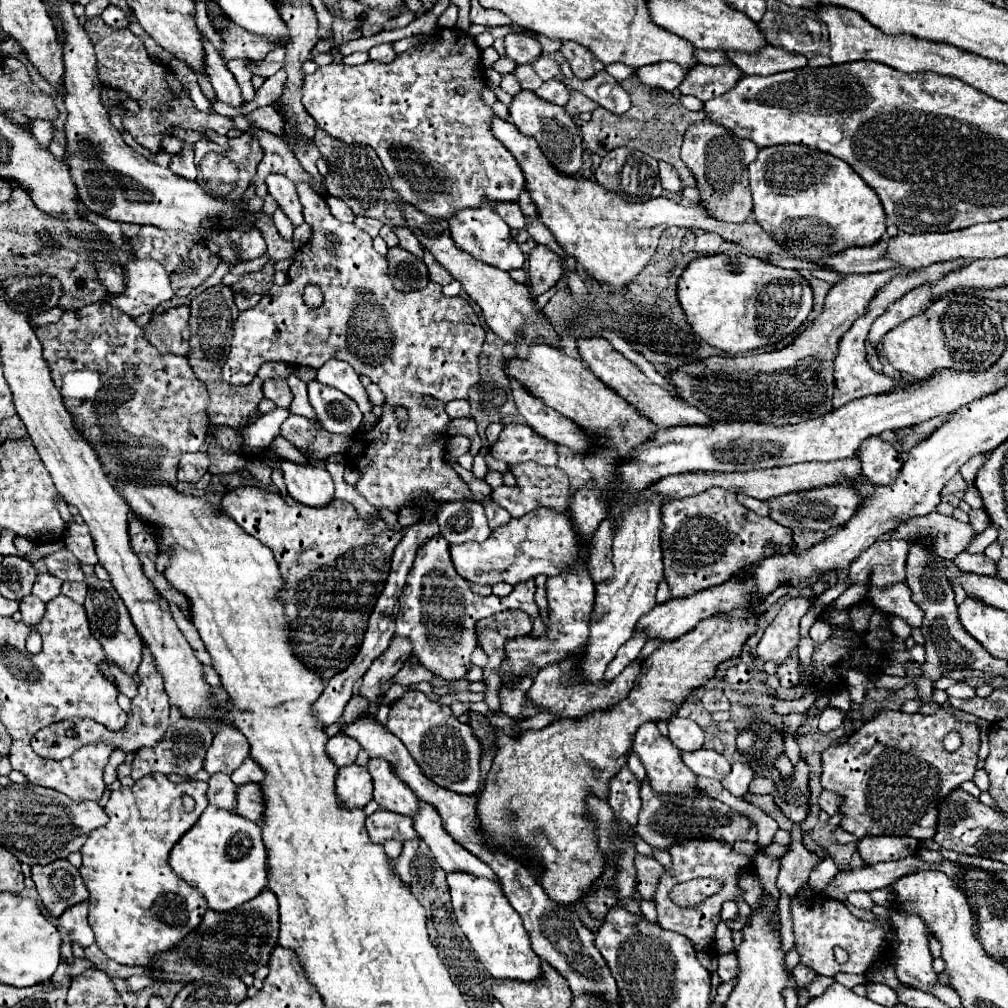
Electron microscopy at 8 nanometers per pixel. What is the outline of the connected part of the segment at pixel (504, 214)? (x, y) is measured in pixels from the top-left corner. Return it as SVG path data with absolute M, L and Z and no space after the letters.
M497 202L493 208L499 212L499 216L505 220L505 224L507 224L509 228L515 228L515 230L525 228L525 216L523 216L523 212L521 212L521 208L519 208L517 202L515 202L515 204Z

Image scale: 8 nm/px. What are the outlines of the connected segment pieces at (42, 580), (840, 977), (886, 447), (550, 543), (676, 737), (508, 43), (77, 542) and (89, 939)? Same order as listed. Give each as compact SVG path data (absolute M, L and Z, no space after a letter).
M39 574L35 584L33 584L33 594L37 598L41 598L43 602L49 602L51 598L59 596L61 594L61 580L57 576L51 576L51 574Z
M838 973L834 976L834 981L842 984L843 986L852 989L857 984L863 984L865 982L864 975L855 975L848 973Z
M879 436L863 440L859 448L859 458L863 462L863 476L875 486L889 486L899 476L903 466L901 456L889 442L883 442Z
M535 508L527 516L513 518L507 526L501 526L491 532L485 542L465 542L451 544L451 558L455 570L477 584L497 584L497 582L525 582L539 574L557 576L563 570L575 570L589 562L591 544L585 542L573 524L569 510L555 512L553 508Z
M673 716L669 720L669 738L683 752L695 752L703 746L703 730L689 718Z
M511 32L505 36L505 54L517 64L531 64L537 56L541 56L541 44L527 34Z
M71 524L71 530L67 530L65 536L65 546L67 550L71 548L71 552L75 554L75 558L85 566L85 564L97 564L97 554L95 554L95 546L91 540L91 534L87 530L85 524Z
M77 904L67 908L67 912L63 912L63 916L59 918L59 924L69 932L71 942L81 944L83 948L95 944L93 930L87 922L87 904Z

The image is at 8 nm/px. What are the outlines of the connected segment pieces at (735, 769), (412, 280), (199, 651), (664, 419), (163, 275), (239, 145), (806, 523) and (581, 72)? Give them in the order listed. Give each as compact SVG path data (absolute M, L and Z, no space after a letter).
M735 762L731 766L731 772L721 780L721 784L733 796L741 798L741 796L747 794L747 788L749 788L751 780L753 780L753 770L747 764L743 764L743 762Z
M399 246L389 248L387 264L389 264L389 276L397 290L411 292L425 288L429 284L427 266Z
M169 602L173 619L175 620L179 630L185 636L189 642L191 648L194 651L197 659L204 665L212 666L212 660L209 653L206 651L203 641L200 638L194 625L185 617L173 602Z
M587 336L587 338L579 338L577 340L577 348L581 354L581 360L589 366L589 370L607 386L611 386L619 396L623 396L625 400L629 400L639 412L643 412L649 420L653 420L659 428L671 428L671 426L687 426L687 424L697 424L697 426L705 426L711 424L709 416L705 416L701 410L697 410L695 406L673 398L667 390L663 390L657 384L651 384L645 374L631 364L623 354L619 354L605 338L597 338L597 336Z
M135 258L125 264L125 292L119 296L107 296L103 302L121 308L127 316L135 318L151 312L173 296L167 270L155 260Z
M245 132L239 138L229 138L229 158L237 162L239 166L239 178L237 178L237 194L243 194L249 186L249 182L255 176L255 168L263 156L261 146L257 138L251 132Z
M823 486L823 488L813 488L807 492L793 492L785 494L779 498L773 498L767 502L771 512L769 516L787 526L787 528L811 528L811 530L833 530L851 520L851 516L857 514L857 510L863 506L863 498L853 486Z
M563 42L561 54L569 62L569 66L577 78L591 78L595 72L605 68L599 60L595 60L593 52L587 52L587 48L583 48L579 44Z

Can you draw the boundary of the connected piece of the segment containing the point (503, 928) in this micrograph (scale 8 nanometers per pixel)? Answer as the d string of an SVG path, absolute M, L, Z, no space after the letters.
M465 872L447 874L447 884L451 888L451 904L457 924L461 926L463 934L467 936L471 948L475 950L487 972L493 978L509 978L519 982L539 980L543 974L541 958L533 952L527 930L523 928L519 914L505 898L501 884L493 884L487 878L477 878Z

